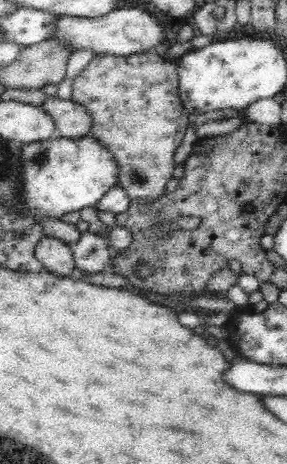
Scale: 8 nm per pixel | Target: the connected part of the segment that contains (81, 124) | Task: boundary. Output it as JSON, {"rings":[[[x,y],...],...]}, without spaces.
{"rings":[[[55,96],[46,97],[39,107],[52,118],[56,136],[78,139],[89,134],[90,115],[79,103]]]}

